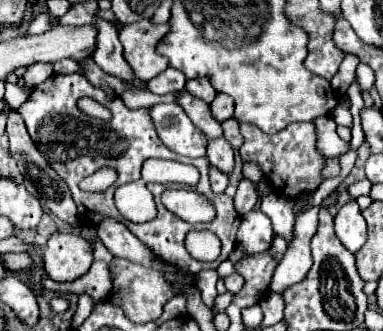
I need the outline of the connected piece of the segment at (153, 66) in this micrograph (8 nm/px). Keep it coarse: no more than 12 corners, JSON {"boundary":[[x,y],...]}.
{"boundary":[[149,18],[119,28],[137,78],[151,80],[169,66],[157,44],[169,22]]}

